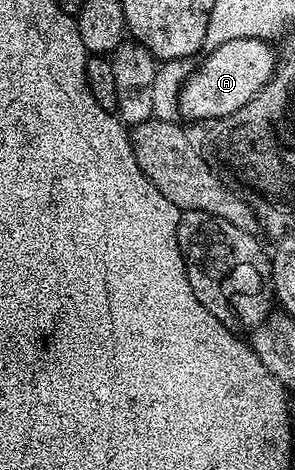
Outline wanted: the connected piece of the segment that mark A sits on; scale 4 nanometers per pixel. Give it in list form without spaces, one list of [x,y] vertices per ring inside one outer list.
[[[247,36],[222,42],[222,46],[211,49],[200,69],[179,86],[179,115],[188,120],[215,122],[246,106],[246,102],[253,100],[276,73],[278,52],[268,44],[271,43],[267,39]]]

